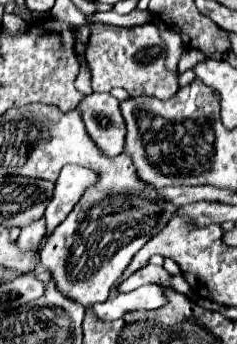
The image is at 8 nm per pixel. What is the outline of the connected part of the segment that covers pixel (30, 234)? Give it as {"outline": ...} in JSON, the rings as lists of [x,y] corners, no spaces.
{"outline":[[[41,217],[41,219],[33,221],[31,225],[23,227],[23,229],[21,229],[21,235],[19,235],[19,239],[17,239],[17,245],[19,245],[21,249],[39,249],[43,237],[47,235],[45,227],[47,227],[45,217]]]}

